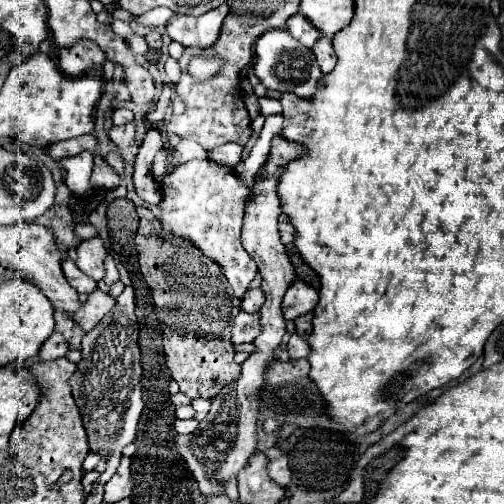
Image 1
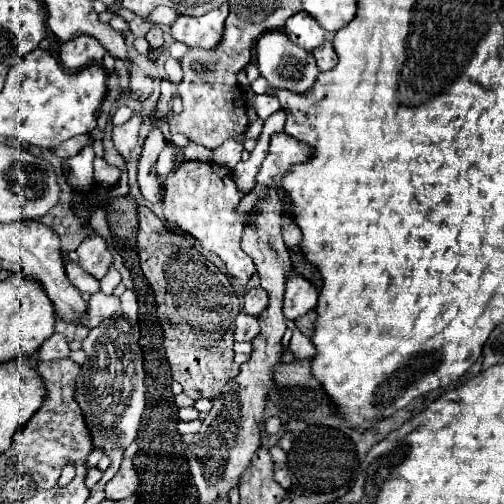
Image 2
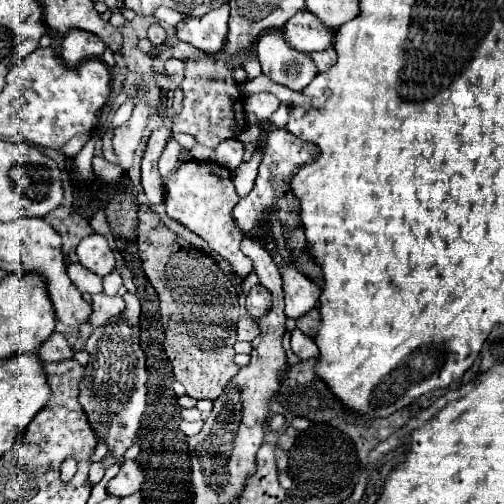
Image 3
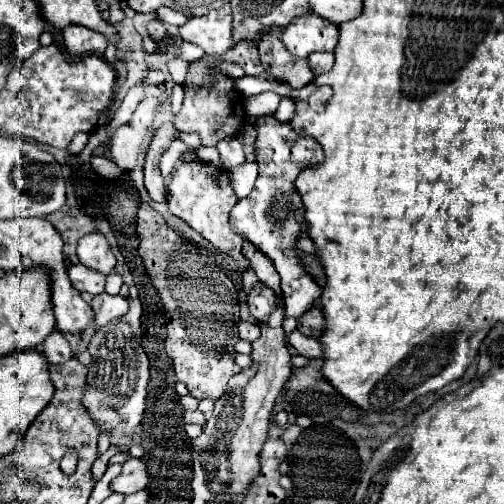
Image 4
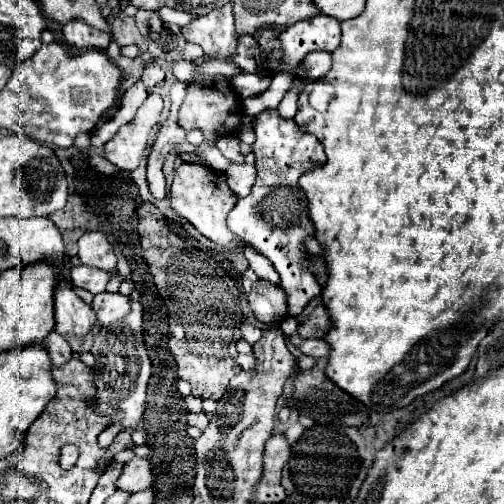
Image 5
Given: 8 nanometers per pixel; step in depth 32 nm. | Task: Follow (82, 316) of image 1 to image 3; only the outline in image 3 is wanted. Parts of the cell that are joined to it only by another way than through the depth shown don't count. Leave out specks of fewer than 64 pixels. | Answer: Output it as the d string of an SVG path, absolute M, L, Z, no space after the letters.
M104 292L92 296L92 316L90 316L90 324L94 326L102 326L106 324L110 318L120 316L126 310L126 304L120 296L108 296Z

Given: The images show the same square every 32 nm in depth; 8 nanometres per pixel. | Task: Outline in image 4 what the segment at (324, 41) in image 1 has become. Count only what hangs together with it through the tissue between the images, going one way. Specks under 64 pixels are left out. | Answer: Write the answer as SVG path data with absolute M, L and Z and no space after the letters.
M312 52L308 56L308 64L310 64L310 70L314 76L326 74L334 64L334 54L332 52Z

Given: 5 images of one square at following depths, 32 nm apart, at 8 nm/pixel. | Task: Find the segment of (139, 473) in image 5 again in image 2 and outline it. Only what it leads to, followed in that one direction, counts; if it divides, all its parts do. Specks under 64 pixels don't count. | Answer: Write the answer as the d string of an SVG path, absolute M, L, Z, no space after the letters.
M130 458L122 460L122 466L118 474L106 484L106 498L122 500L126 496L132 496L140 486L140 476L136 474L136 466Z

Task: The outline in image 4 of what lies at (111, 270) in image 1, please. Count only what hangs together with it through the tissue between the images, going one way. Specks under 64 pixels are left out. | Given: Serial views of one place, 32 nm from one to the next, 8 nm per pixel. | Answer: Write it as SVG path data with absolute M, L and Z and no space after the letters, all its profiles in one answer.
M112 272L109 275L107 275L105 292L112 295L119 294L122 285L123 285L122 277L119 274Z

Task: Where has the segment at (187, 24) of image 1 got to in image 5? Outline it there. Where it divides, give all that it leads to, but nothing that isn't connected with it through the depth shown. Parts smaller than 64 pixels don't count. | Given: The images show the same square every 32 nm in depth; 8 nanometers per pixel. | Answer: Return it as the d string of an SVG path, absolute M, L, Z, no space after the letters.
M226 4L220 10L212 10L206 16L194 18L188 26L182 28L182 34L188 42L202 46L210 58L234 62L238 36L236 36L232 4Z

